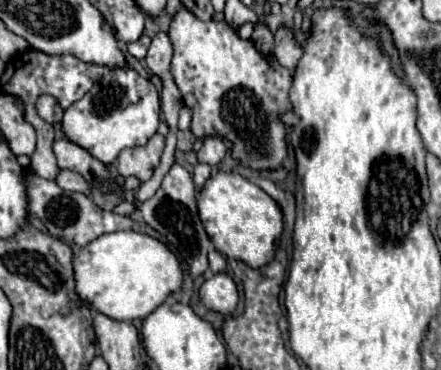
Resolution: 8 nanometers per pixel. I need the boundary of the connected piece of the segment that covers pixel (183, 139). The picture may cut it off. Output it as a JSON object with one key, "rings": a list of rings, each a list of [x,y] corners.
{"rings":[[[189,129],[185,131],[179,130],[177,132],[177,150],[184,153],[189,153],[192,150],[194,142],[195,137]]]}

